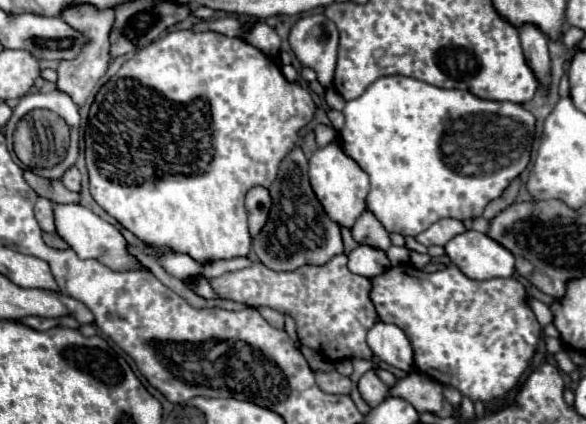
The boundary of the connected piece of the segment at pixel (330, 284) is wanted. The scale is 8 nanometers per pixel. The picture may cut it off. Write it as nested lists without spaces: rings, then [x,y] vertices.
[[[336,255],[324,265],[304,265],[294,271],[274,271],[274,269],[268,269],[266,265],[262,265],[260,261],[256,261],[252,267],[224,273],[222,277],[210,279],[210,285],[220,299],[238,301],[248,307],[270,307],[274,311],[280,311],[282,315],[290,315],[296,323],[296,333],[298,333],[300,343],[318,351],[320,355],[324,355],[332,363],[338,363],[344,359],[350,361],[354,357],[370,361],[372,351],[366,345],[366,333],[378,321],[378,313],[376,313],[374,303],[370,299],[372,283],[370,283],[370,279],[348,271],[346,263],[348,263],[346,255]]]

